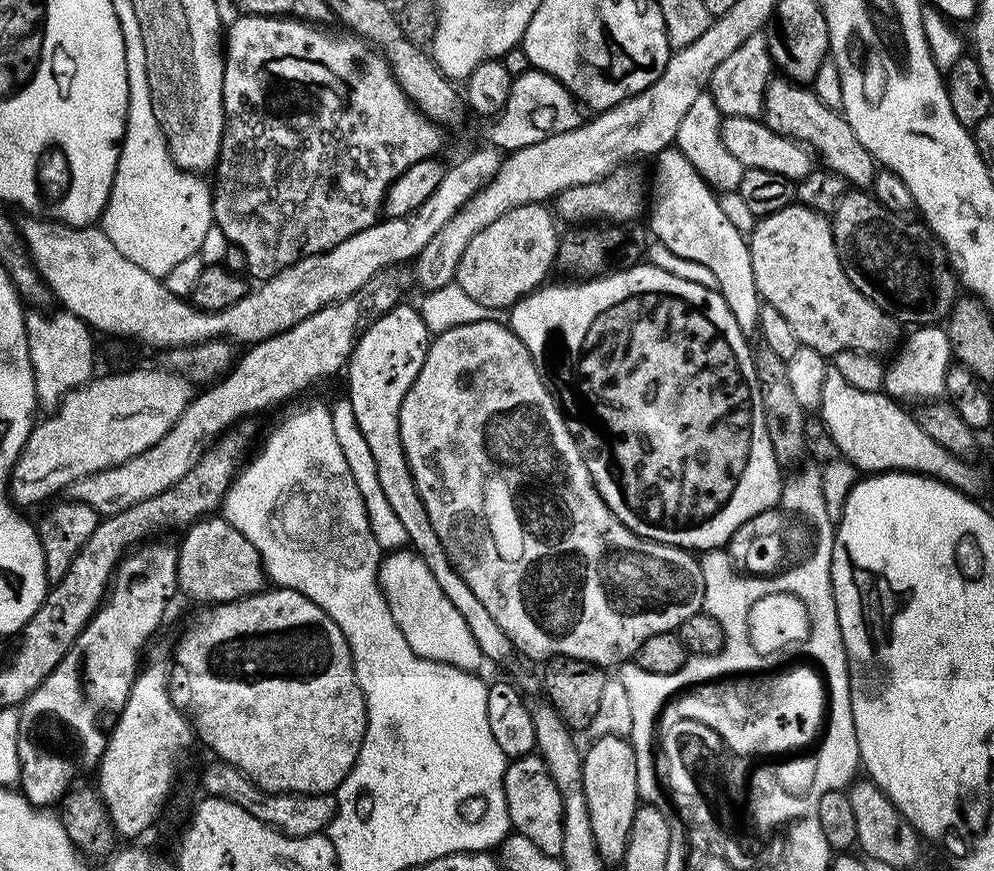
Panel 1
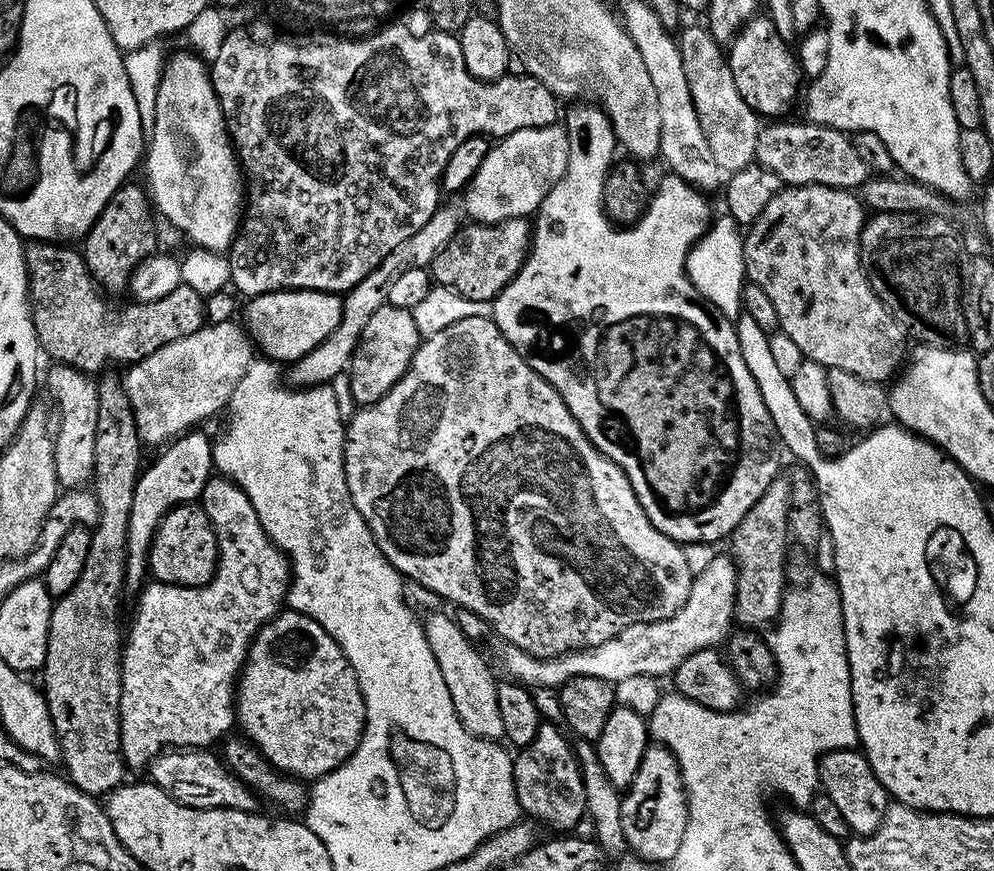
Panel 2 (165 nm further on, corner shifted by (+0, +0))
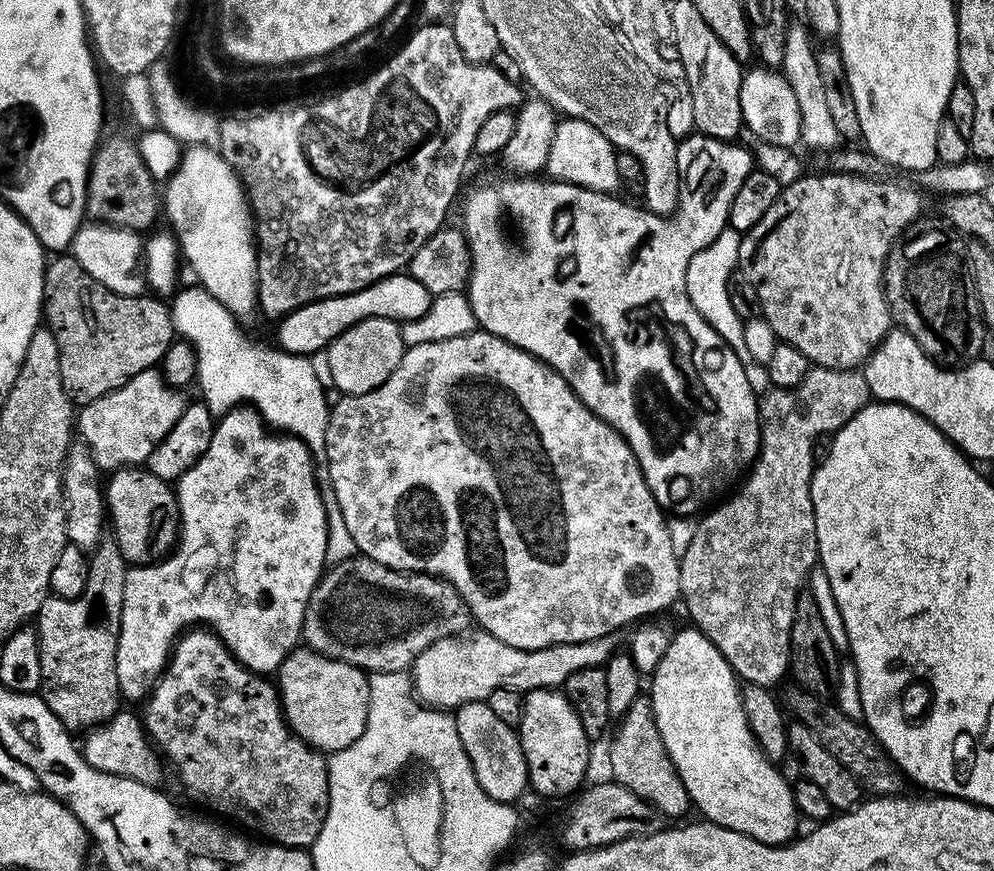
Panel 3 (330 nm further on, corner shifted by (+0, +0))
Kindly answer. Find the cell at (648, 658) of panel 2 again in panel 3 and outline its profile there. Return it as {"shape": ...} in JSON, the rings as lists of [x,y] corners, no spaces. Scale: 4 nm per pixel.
{"shape":[[[483,630],[460,636],[447,636],[428,646],[415,660],[410,675],[413,693],[427,707],[455,710],[472,701],[487,701],[494,690],[514,689],[520,693],[530,689],[560,688],[572,673],[603,667],[619,649],[621,635],[611,632],[590,642],[562,643],[542,650],[526,651],[506,646]]]}

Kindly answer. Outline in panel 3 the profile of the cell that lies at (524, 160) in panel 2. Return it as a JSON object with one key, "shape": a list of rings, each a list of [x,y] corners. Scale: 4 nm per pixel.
{"shape":[[[564,118],[559,121],[552,135],[546,172],[553,180],[564,180],[596,192],[615,193],[621,187],[618,168],[615,165],[617,149],[612,143],[585,120]]]}

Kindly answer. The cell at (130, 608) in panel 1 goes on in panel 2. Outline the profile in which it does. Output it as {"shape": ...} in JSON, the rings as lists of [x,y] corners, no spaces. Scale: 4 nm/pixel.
{"shape":[[[188,430],[167,443],[164,453],[145,467],[134,486],[134,502],[130,506],[130,522],[128,523],[128,557],[124,562],[125,589],[139,589],[149,575],[148,551],[152,545],[154,534],[162,522],[162,518],[172,508],[180,504],[199,501],[204,493],[206,482],[213,475],[212,450],[213,437],[208,437],[200,430]]]}

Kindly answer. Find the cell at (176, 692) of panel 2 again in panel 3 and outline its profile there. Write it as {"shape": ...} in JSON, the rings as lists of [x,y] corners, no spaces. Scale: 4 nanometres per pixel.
{"shape":[[[237,406],[225,416],[219,417],[214,434],[210,438],[210,446],[206,454],[190,470],[186,470],[180,479],[175,481],[174,491],[180,507],[180,539],[175,548],[162,560],[154,564],[129,567],[126,574],[126,590],[122,594],[122,618],[118,634],[118,650],[116,651],[116,669],[118,670],[118,686],[120,695],[125,701],[143,701],[151,692],[160,675],[168,667],[168,658],[178,637],[193,626],[207,626],[219,636],[227,648],[232,651],[232,657],[251,672],[257,674],[272,674],[279,669],[280,663],[302,640],[304,630],[304,615],[310,602],[310,594],[316,589],[316,583],[326,571],[328,559],[328,512],[324,509],[324,492],[316,485],[316,468],[312,451],[297,438],[287,434],[277,434],[269,429],[260,413],[251,406]]]}

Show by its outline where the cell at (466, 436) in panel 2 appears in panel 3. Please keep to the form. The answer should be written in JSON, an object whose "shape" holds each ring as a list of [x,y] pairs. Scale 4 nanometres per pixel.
{"shape":[[[477,330],[470,334],[462,334],[458,338],[446,338],[442,342],[422,342],[413,344],[405,351],[402,362],[398,362],[398,370],[382,382],[374,390],[357,396],[341,395],[340,401],[331,405],[328,413],[328,425],[326,426],[326,446],[324,447],[323,459],[328,460],[328,480],[330,490],[336,496],[338,506],[342,510],[342,522],[346,522],[346,530],[350,530],[350,538],[354,538],[356,551],[361,556],[369,556],[374,562],[382,562],[382,566],[390,566],[399,572],[421,572],[427,576],[438,576],[463,598],[471,617],[476,620],[483,631],[493,635],[499,642],[506,646],[517,647],[518,650],[534,651],[544,647],[558,646],[562,643],[590,642],[591,639],[602,638],[611,632],[619,633],[627,624],[635,625],[637,622],[647,621],[655,612],[664,612],[672,603],[680,600],[680,557],[674,554],[674,546],[670,546],[670,530],[666,519],[665,509],[654,498],[650,486],[646,486],[646,478],[642,478],[642,470],[638,466],[638,458],[630,450],[628,443],[598,414],[589,410],[574,394],[574,390],[562,379],[553,368],[537,360],[521,348],[515,348],[510,342],[498,338],[494,334]]]}

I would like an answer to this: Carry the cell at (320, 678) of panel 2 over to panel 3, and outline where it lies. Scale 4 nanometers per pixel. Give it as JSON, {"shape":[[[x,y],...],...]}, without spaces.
{"shape":[[[298,646],[280,663],[279,676],[278,691],[280,705],[284,708],[284,718],[293,734],[302,738],[309,747],[323,754],[331,754],[338,750],[346,750],[346,746],[362,738],[362,730],[366,730],[370,702],[369,673],[363,668],[356,668],[341,660],[331,660],[328,656],[313,652],[307,646]]]}

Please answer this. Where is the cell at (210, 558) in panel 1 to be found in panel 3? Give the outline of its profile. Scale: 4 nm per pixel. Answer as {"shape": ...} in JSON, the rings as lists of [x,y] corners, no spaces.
{"shape":[[[140,466],[118,468],[109,476],[112,477],[109,480],[107,477],[104,488],[106,516],[110,521],[111,539],[116,541],[118,550],[122,550],[122,558],[129,566],[154,564],[157,560],[164,559],[180,539],[180,507],[176,501],[173,485]]]}

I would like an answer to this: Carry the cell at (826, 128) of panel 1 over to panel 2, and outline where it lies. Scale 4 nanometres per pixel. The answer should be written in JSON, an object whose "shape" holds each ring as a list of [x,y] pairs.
{"shape":[[[757,14],[747,20],[740,33],[727,45],[726,55],[730,74],[734,74],[734,86],[738,86],[738,94],[746,98],[746,106],[764,118],[787,117],[784,115],[791,110],[792,99],[802,92],[800,62],[793,45],[778,34],[767,14]]]}

